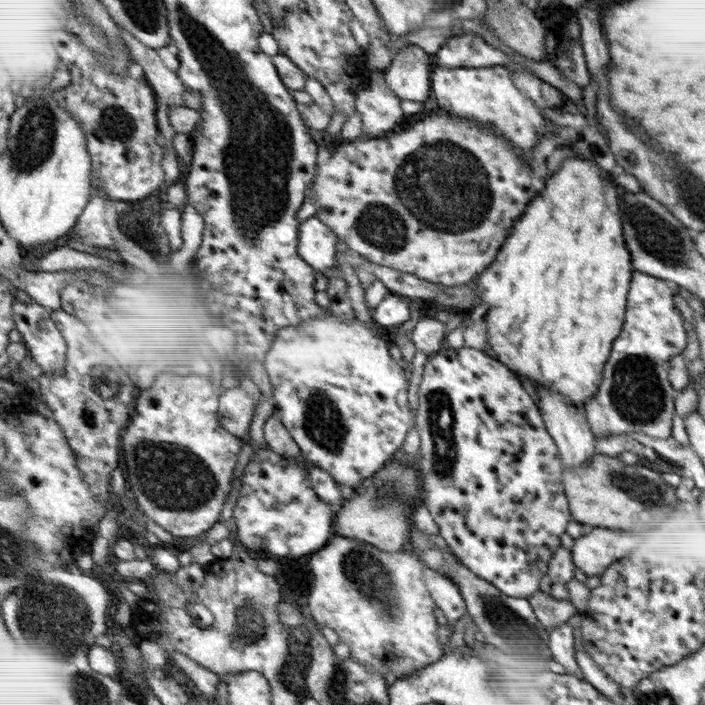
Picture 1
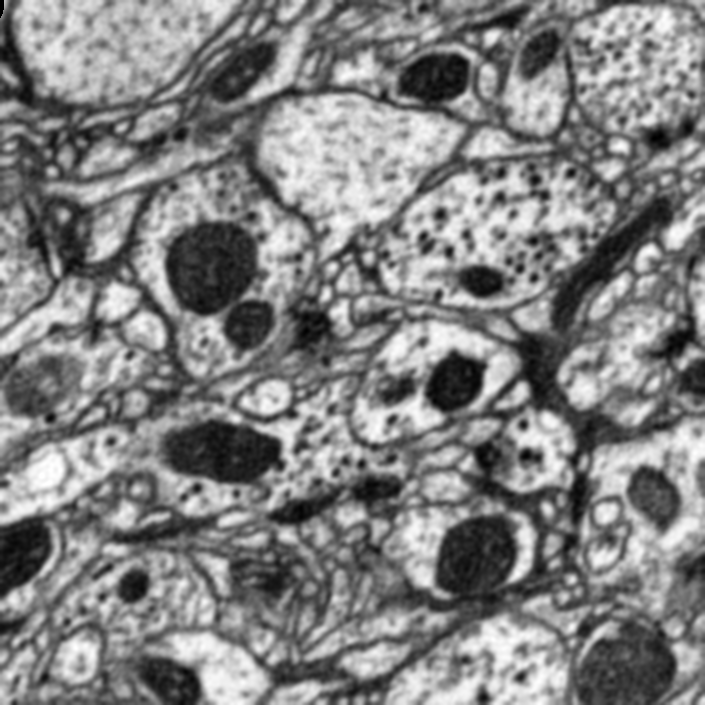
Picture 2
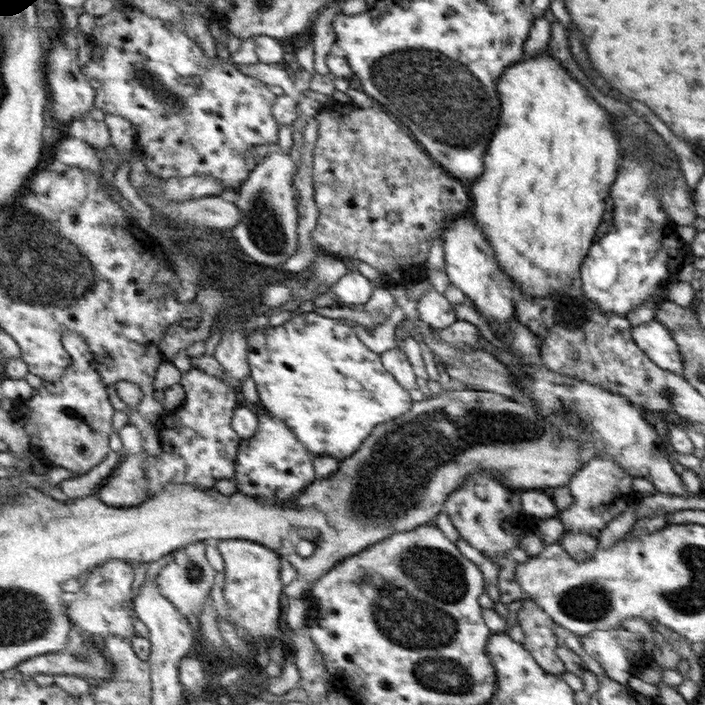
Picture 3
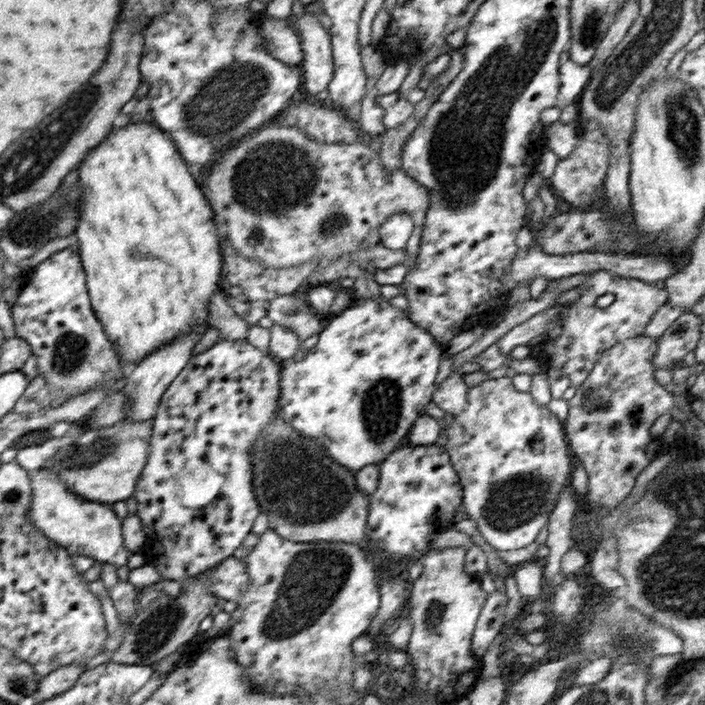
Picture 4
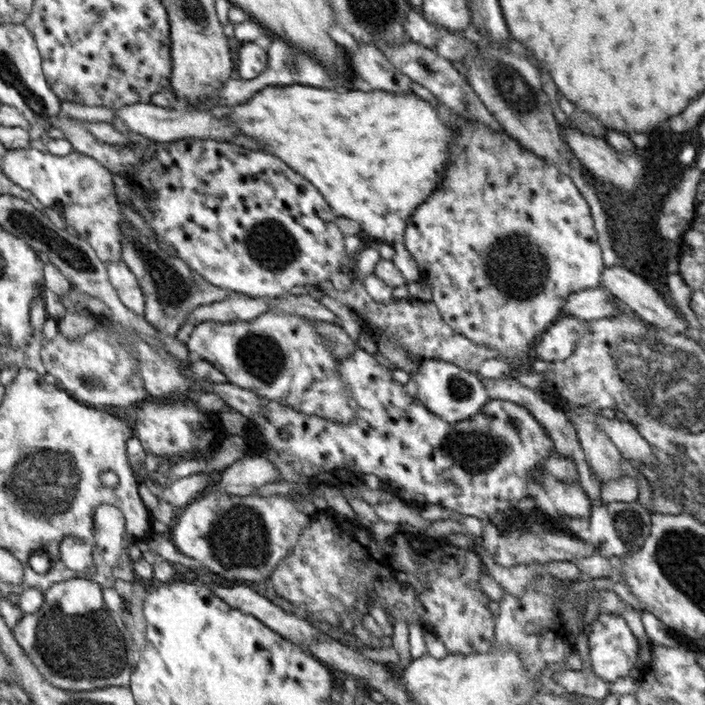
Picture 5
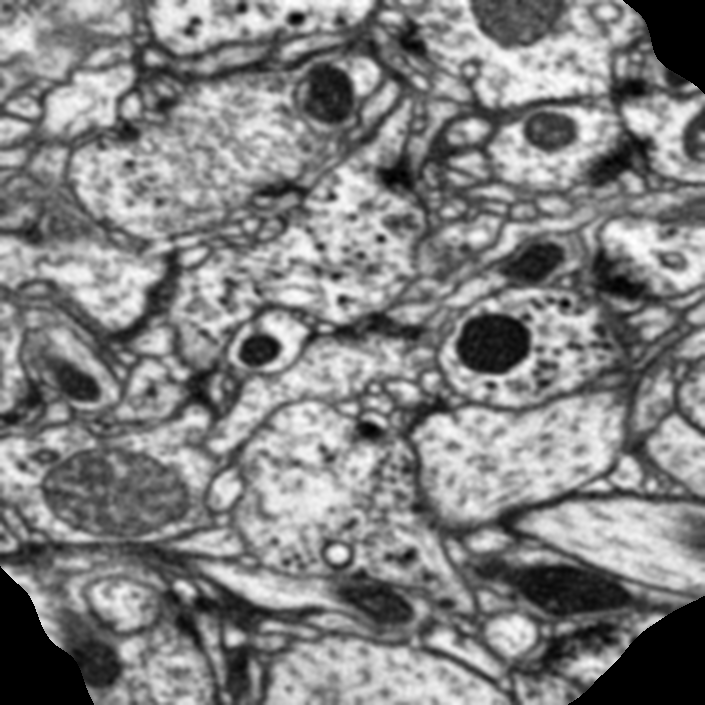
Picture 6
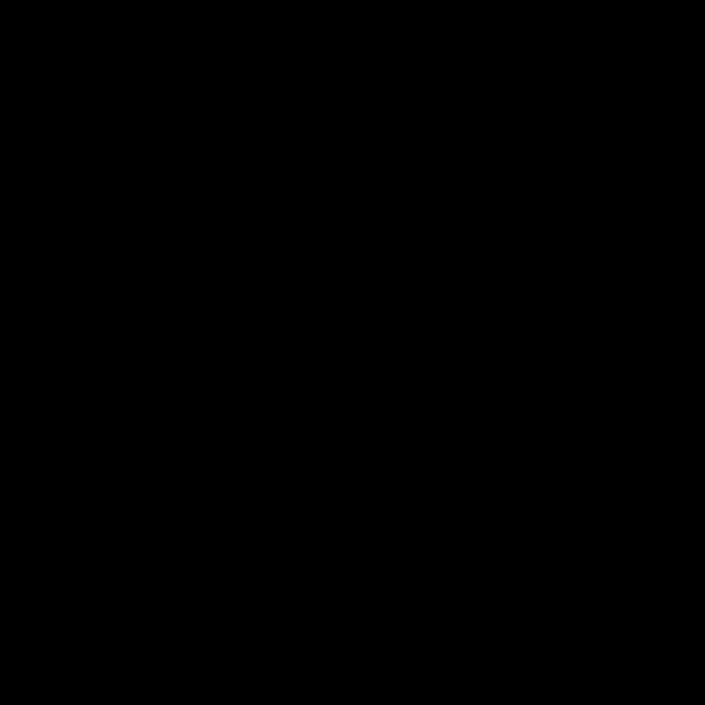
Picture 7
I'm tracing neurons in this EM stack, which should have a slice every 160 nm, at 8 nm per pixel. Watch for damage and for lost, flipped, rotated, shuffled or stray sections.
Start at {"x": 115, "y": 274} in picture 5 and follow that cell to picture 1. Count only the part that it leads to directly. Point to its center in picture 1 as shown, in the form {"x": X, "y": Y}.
{"x": 449, "y": 598}

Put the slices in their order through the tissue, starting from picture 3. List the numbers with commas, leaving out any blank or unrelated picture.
3, 4, 1, 2, 5, 6

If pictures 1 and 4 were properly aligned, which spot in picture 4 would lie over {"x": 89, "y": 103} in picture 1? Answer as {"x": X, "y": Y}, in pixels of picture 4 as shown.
{"x": 634, "y": 125}

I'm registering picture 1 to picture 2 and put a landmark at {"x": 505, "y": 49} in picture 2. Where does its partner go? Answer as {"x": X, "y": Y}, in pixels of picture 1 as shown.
{"x": 672, "y": 470}

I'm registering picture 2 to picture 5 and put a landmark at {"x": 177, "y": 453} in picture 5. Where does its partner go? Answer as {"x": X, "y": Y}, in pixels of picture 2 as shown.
{"x": 539, "y": 474}

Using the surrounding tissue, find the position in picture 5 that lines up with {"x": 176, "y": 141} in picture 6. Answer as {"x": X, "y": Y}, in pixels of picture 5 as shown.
{"x": 384, "y": 604}

